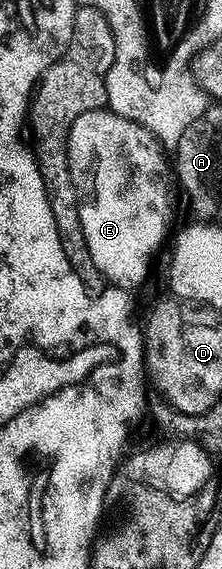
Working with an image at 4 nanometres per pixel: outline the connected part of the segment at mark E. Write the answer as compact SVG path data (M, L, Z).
M90 109L70 125L70 137L68 138L68 168L72 174L72 180L76 186L76 197L80 201L80 228L86 237L86 249L90 249L90 257L94 265L99 269L100 274L104 276L113 288L128 289L124 287L136 287L148 275L148 270L152 267L152 254L164 243L164 238L168 235L168 222L172 219L172 195L168 192L168 175L170 179L170 159L166 156L165 148L160 142L140 124L132 120L126 120L118 116L109 109Z

